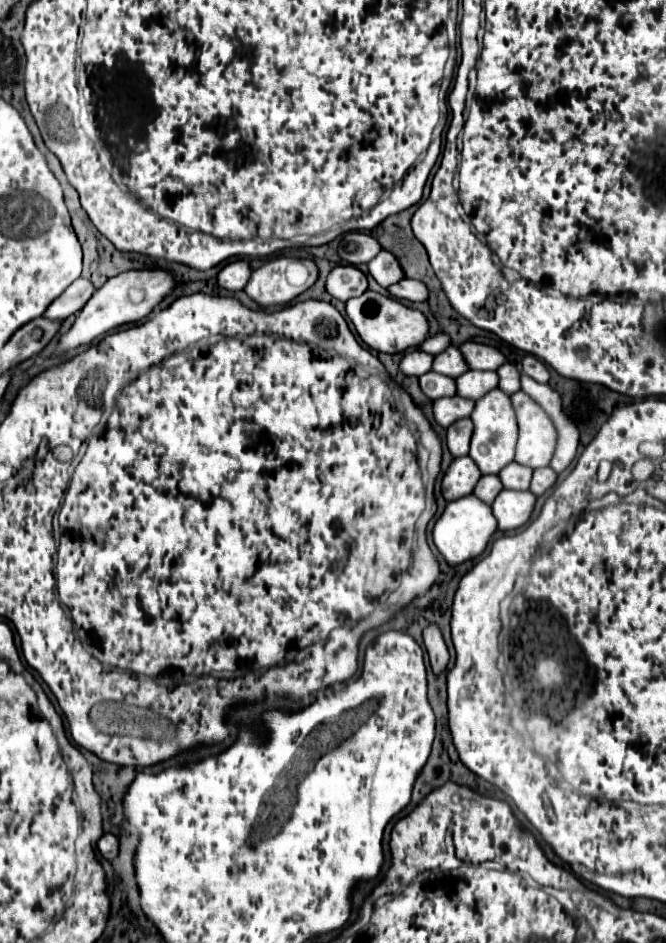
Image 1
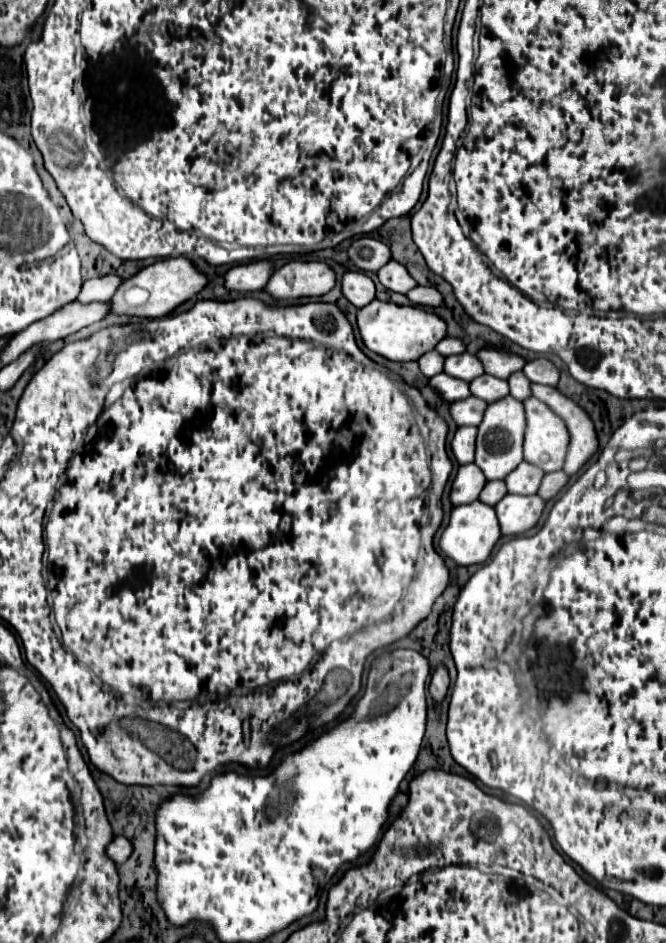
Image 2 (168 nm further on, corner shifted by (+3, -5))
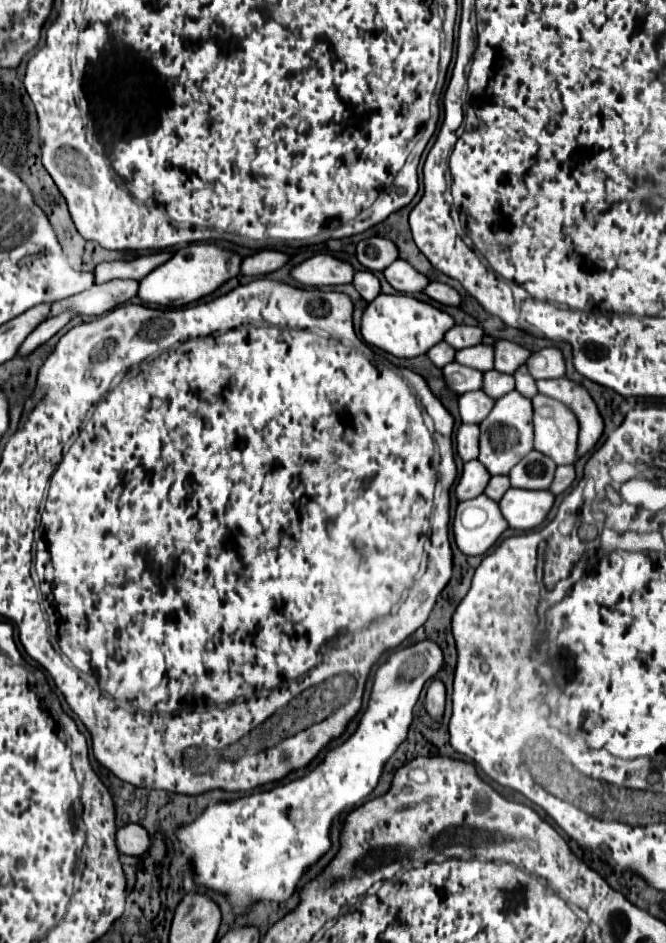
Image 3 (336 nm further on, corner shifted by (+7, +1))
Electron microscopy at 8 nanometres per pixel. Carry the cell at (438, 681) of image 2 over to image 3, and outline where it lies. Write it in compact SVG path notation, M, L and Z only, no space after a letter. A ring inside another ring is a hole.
M433 680L427 696L425 696L425 710L431 718L441 720L443 712L445 712L445 686L441 680Z

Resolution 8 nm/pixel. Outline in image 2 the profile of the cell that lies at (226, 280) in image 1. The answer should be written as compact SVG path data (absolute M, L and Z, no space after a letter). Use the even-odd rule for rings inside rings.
M257 260L249 264L239 264L227 270L225 288L235 292L255 292L267 284L267 276L271 276L273 266L269 260Z

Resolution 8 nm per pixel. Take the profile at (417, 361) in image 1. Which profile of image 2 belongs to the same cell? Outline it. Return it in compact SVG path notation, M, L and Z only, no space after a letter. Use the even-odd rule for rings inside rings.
M431 350L431 352L427 352L427 354L423 354L419 358L419 368L421 368L421 372L427 378L431 378L431 376L435 376L435 374L439 374L443 370L443 360L445 358L441 354L437 354L435 350Z

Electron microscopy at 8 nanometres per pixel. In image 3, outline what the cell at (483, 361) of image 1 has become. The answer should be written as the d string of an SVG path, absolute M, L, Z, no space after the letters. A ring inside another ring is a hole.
M509 340L495 342L495 370L499 372L513 374L519 366L527 362L529 356L531 352L515 342L509 342Z

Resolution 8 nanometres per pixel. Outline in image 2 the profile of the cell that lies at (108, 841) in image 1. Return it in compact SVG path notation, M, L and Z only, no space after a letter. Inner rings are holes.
M123 836L113 838L113 842L107 846L107 856L115 862L115 864L123 864L127 860L127 856L131 854L131 842Z

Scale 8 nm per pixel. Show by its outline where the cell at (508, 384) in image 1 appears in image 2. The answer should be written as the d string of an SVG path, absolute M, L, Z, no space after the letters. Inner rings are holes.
M521 372L511 374L507 382L509 382L509 392L511 392L513 398L517 398L517 400L525 400L525 398L531 396L531 390L529 390L529 384L531 384L531 382L529 382Z

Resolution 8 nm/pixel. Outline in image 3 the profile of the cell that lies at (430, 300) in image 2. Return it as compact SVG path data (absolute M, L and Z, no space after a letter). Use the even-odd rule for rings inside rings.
M431 282L427 288L425 288L425 294L445 306L459 306L461 304L461 294L447 286L447 284L441 284L441 282Z

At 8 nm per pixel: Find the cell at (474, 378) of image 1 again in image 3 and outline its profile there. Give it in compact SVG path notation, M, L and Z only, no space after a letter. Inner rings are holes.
M489 370L489 372L485 372L483 378L485 378L483 390L495 400L509 394L511 390L515 390L515 378L511 374L501 374L497 370Z

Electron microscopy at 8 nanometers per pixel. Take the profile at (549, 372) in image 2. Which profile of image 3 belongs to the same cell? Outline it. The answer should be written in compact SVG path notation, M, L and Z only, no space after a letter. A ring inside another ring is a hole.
M555 346L543 348L527 360L527 368L535 380L539 378L561 378L565 376L565 358L563 352Z

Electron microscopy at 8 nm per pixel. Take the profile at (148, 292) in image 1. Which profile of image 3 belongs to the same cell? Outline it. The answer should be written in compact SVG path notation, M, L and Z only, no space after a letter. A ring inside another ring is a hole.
M189 244L175 252L175 256L155 268L151 274L147 274L139 282L139 298L147 304L159 304L159 306L185 306L191 304L217 288L221 288L227 280L239 276L241 256L233 250L227 250L217 244Z

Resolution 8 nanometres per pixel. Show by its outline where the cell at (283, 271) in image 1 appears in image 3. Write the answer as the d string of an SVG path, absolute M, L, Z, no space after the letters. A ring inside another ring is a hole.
M317 254L303 264L293 268L293 278L303 286L337 286L337 284L351 284L353 282L353 266L349 262L337 260L331 254Z

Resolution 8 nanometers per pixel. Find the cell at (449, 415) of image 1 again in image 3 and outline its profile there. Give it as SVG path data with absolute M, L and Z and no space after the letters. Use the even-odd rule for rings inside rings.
M483 390L467 392L459 398L459 412L465 424L481 424L493 406L495 406L495 400L489 398Z

